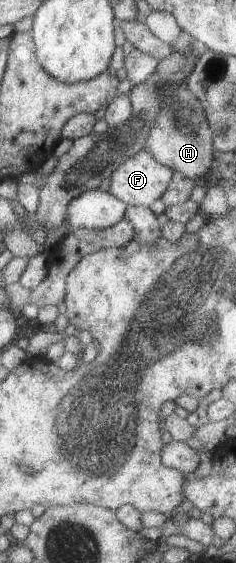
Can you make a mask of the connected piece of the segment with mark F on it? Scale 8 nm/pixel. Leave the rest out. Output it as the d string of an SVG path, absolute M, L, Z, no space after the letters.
M142 149L109 175L108 192L126 205L148 207L166 191L173 173L160 165L148 149Z

